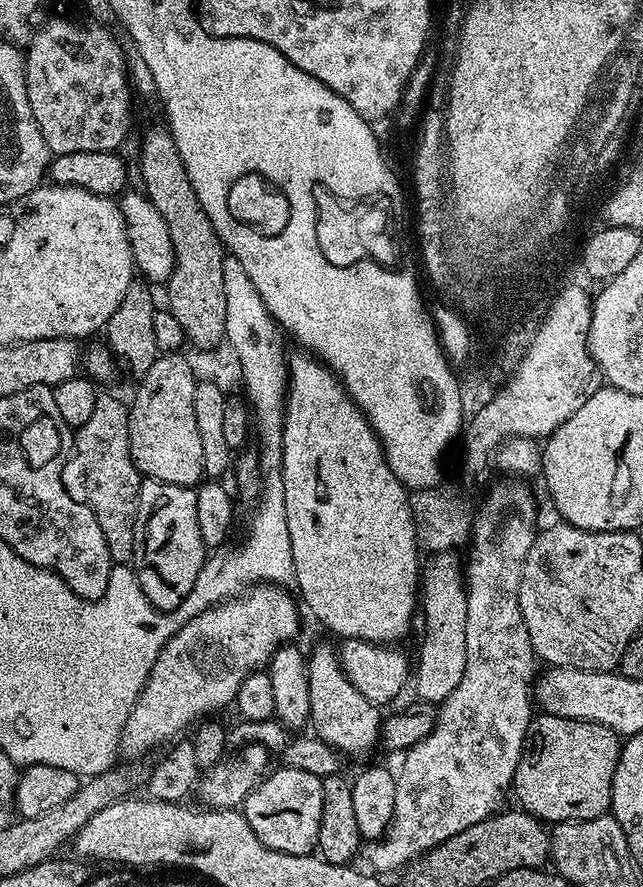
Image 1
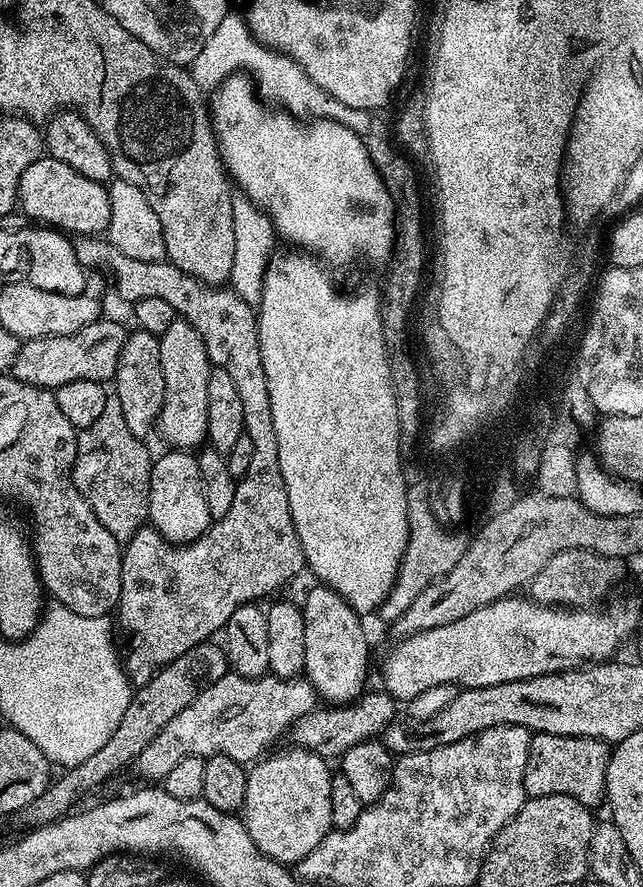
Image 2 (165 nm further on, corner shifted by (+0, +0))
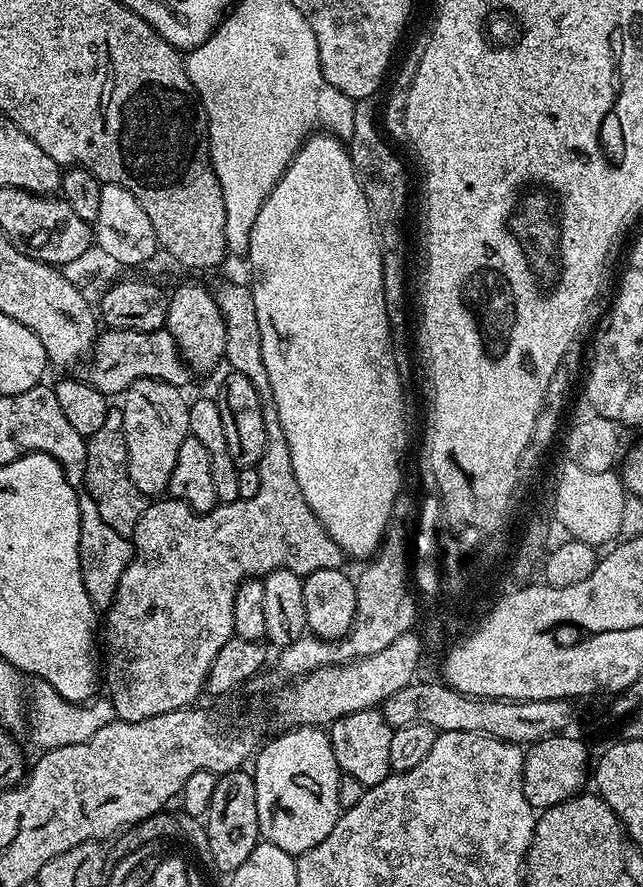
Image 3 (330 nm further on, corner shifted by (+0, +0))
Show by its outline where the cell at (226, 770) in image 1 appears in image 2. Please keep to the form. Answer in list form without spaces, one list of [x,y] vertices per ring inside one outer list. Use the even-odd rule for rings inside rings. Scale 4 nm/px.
[[[368,690],[351,704],[322,706],[306,714],[290,730],[291,743],[325,758],[339,758],[350,750],[350,746],[377,739],[397,719],[396,708],[398,701],[388,692]]]

